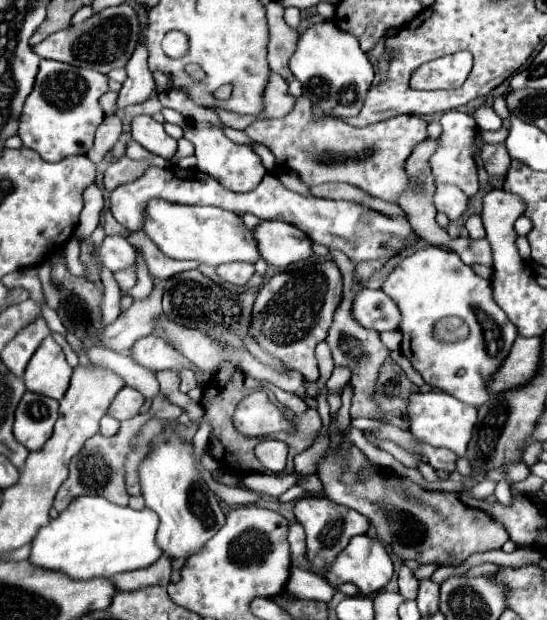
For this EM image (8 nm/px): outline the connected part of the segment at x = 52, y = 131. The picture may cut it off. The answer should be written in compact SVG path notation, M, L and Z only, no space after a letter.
M41 59L31 95L19 119L19 137L25 147L37 151L45 161L61 161L75 153L87 153L97 127L103 123L99 97L109 89L109 77L83 67L73 67L53 59Z

